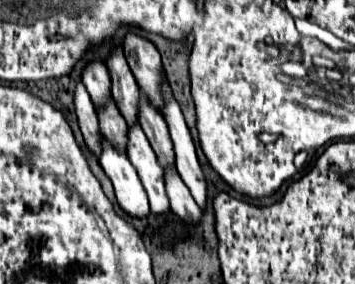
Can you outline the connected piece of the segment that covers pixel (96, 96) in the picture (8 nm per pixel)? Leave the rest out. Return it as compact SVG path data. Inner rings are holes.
M95 61L85 67L83 85L87 87L87 93L89 93L95 109L103 107L103 103L107 103L107 99L111 99L111 77L103 63Z

